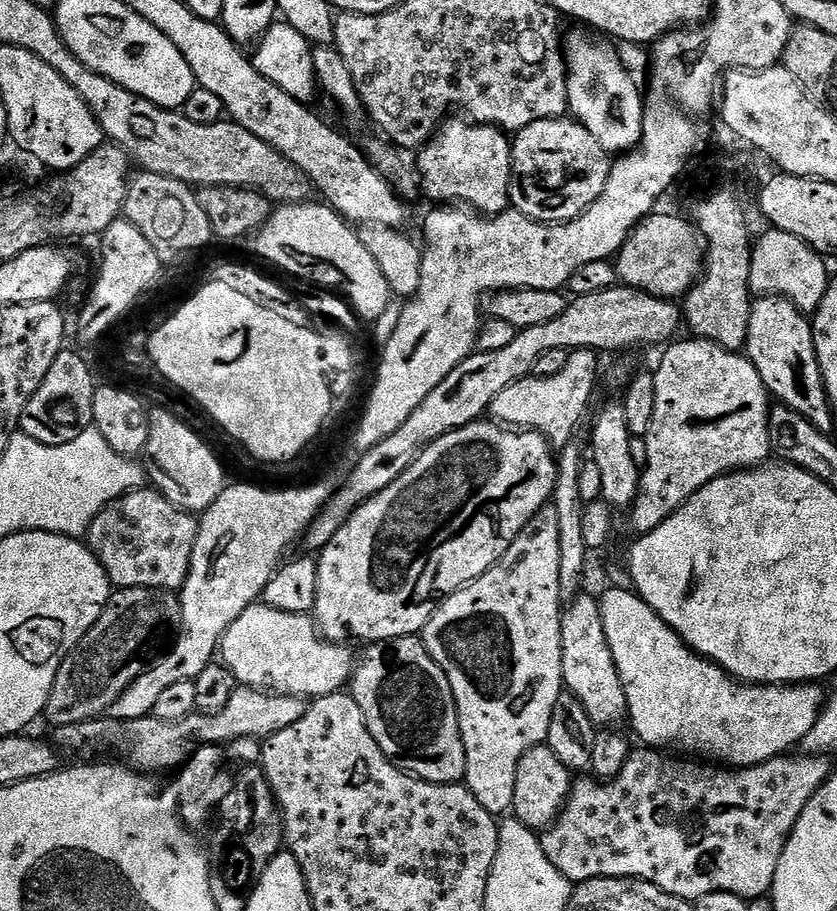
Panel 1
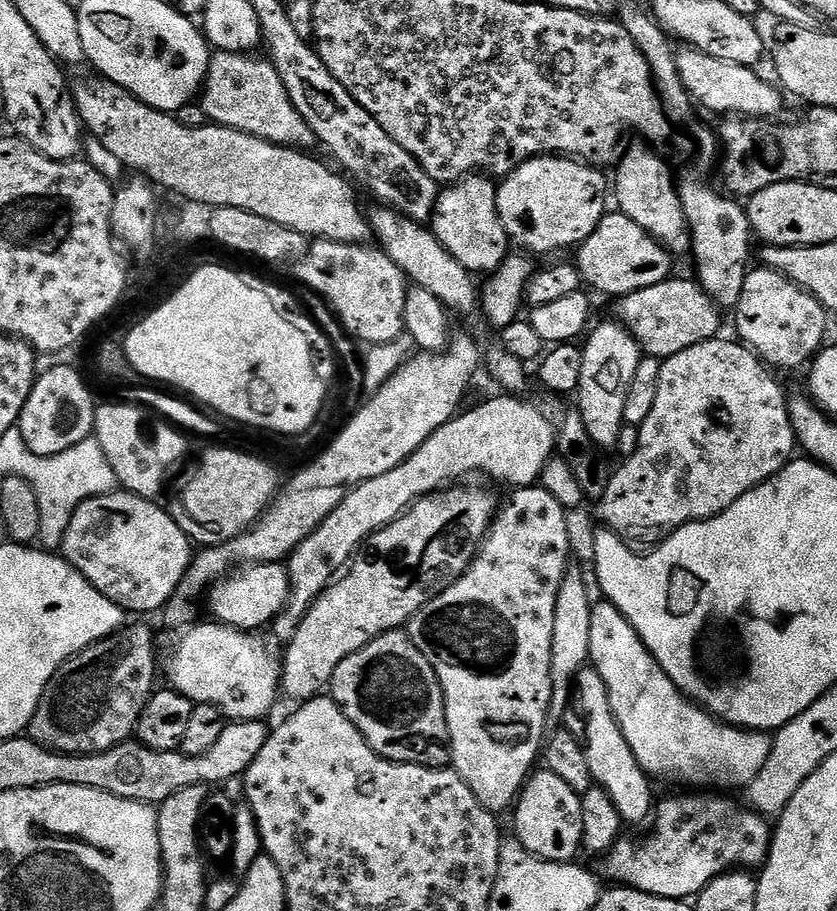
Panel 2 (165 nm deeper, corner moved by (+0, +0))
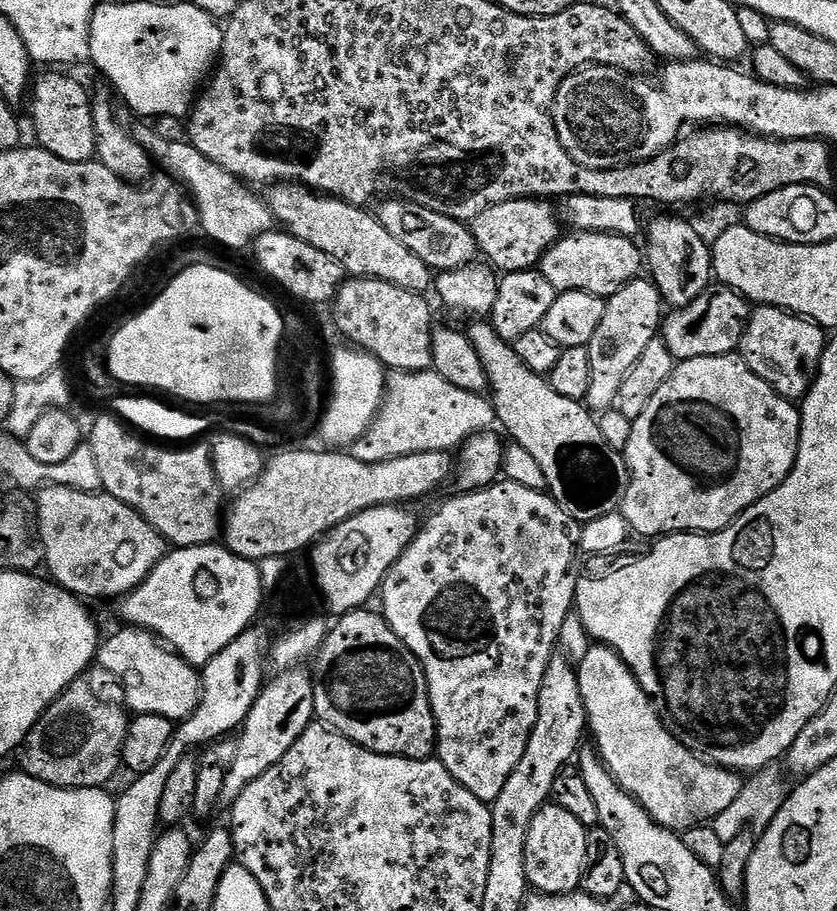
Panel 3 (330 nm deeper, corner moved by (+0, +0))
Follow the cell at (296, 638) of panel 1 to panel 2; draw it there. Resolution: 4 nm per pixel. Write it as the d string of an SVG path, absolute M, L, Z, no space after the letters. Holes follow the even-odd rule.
M197 623L183 633L168 660L168 680L175 691L192 700L193 705L216 707L229 721L264 720L281 695L282 660L259 640L259 635L241 632L226 624Z

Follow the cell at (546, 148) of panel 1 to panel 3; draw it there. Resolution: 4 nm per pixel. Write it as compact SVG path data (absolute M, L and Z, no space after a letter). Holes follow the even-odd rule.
M525 198L482 210L482 214L470 222L479 255L500 274L535 269L544 251L562 235L561 217L559 220L555 210L548 204L551 203L544 198Z

